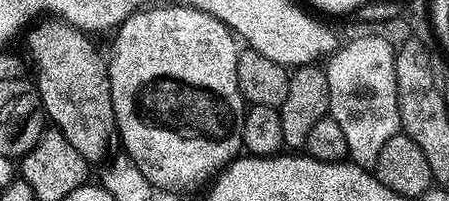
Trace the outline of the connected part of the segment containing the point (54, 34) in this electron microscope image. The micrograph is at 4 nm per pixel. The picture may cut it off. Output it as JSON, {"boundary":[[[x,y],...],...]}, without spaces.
{"boundary":[[[49,16],[44,20],[46,22],[39,23],[33,31],[28,31],[29,54],[33,57],[33,70],[37,73],[35,85],[37,95],[41,98],[41,108],[46,119],[75,147],[79,156],[83,156],[90,164],[100,163],[110,153],[109,137],[112,139],[115,134],[106,59],[97,55],[97,46],[89,39],[92,37],[86,31],[78,30],[69,22],[62,22],[57,16]]]}

